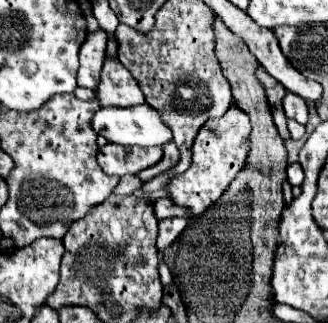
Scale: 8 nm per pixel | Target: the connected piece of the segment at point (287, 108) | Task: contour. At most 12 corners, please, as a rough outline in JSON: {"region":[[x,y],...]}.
{"region":[[286,92],[284,112],[300,124],[308,122],[308,108],[298,94]]}

